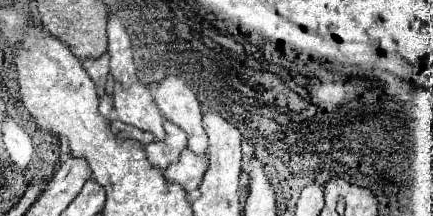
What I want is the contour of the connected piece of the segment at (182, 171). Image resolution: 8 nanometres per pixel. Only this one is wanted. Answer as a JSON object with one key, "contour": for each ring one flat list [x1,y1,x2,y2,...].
{"contour":[[183,150,179,160,165,168,165,180,179,184,185,192,195,190,201,184,203,172,205,172,205,162,207,158,197,158,193,152]]}

